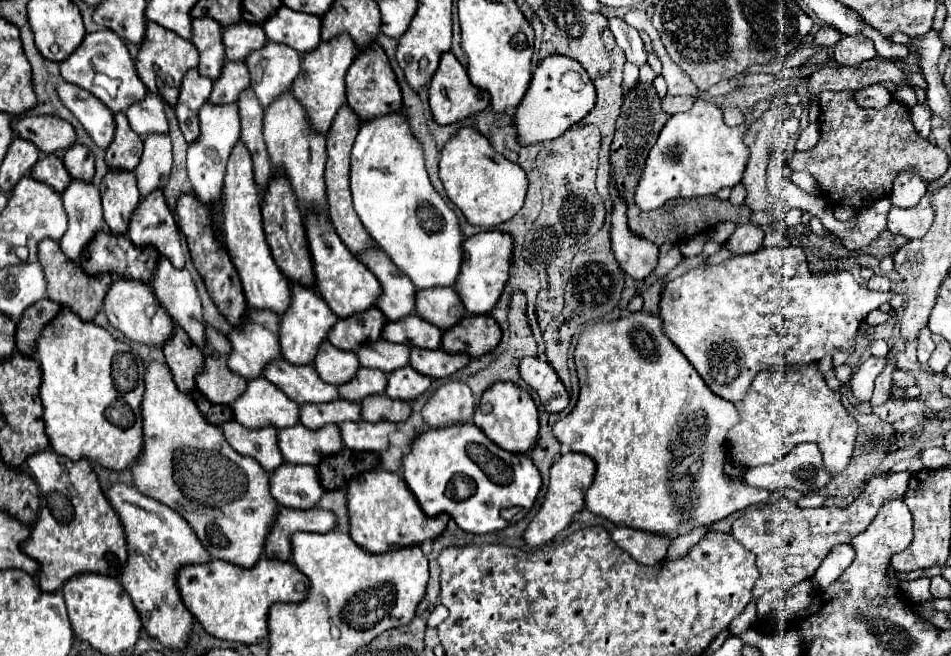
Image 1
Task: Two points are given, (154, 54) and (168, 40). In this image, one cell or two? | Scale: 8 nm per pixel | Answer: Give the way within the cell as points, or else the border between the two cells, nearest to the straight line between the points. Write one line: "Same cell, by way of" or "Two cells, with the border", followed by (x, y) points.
Same cell, by way of (160, 44)

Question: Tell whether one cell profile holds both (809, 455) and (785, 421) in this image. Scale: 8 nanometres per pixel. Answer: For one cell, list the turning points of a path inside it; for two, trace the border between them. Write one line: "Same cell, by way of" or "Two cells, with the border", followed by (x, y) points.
Two cells, with the border (749, 469), (777, 462), (782, 456), (787, 454), (787, 451), (792, 450), (798, 444), (814, 443), (822, 453), (824, 468), (832, 476)

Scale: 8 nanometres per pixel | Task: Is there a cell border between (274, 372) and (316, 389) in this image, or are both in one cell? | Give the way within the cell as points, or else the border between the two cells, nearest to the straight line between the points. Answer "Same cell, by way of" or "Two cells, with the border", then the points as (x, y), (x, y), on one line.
Same cell, by way of (313, 394)

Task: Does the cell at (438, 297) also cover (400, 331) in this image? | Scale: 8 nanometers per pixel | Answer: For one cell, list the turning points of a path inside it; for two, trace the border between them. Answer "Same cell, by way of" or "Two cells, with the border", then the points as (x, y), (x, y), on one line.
Two cells, with the border (415, 313), (420, 318), (443, 331)

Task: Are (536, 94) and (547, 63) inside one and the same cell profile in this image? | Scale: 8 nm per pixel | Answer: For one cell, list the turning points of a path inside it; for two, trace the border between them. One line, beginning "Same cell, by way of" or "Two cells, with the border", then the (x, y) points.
Same cell, by way of (541, 79)

